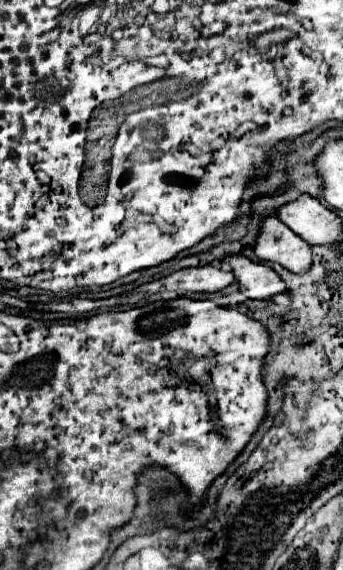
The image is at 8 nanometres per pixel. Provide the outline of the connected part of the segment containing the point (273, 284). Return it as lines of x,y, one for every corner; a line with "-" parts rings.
229,253
221,259
221,263
231,267
239,291
249,299
271,299
275,293
283,293
287,289
271,267
265,263
253,263
241,253

